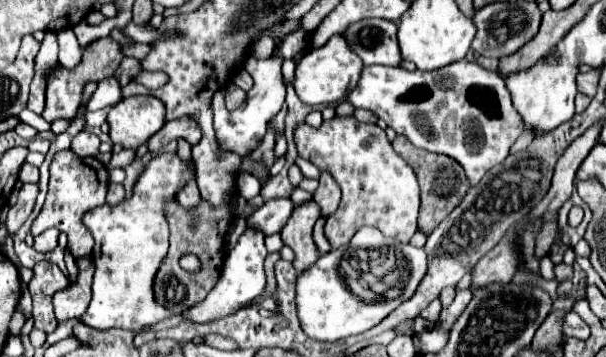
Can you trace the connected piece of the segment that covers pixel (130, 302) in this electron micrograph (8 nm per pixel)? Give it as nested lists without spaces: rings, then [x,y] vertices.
[[[165,153],[151,159],[139,181],[135,183],[133,197],[119,205],[101,205],[97,209],[85,211],[83,225],[91,231],[95,239],[93,261],[93,299],[89,309],[81,317],[93,329],[131,329],[139,331],[143,325],[157,323],[171,313],[155,303],[151,293],[151,281],[155,269],[167,255],[169,249],[169,225],[163,215],[163,201],[175,197],[175,189],[191,177],[191,169],[183,165],[177,153]]]

